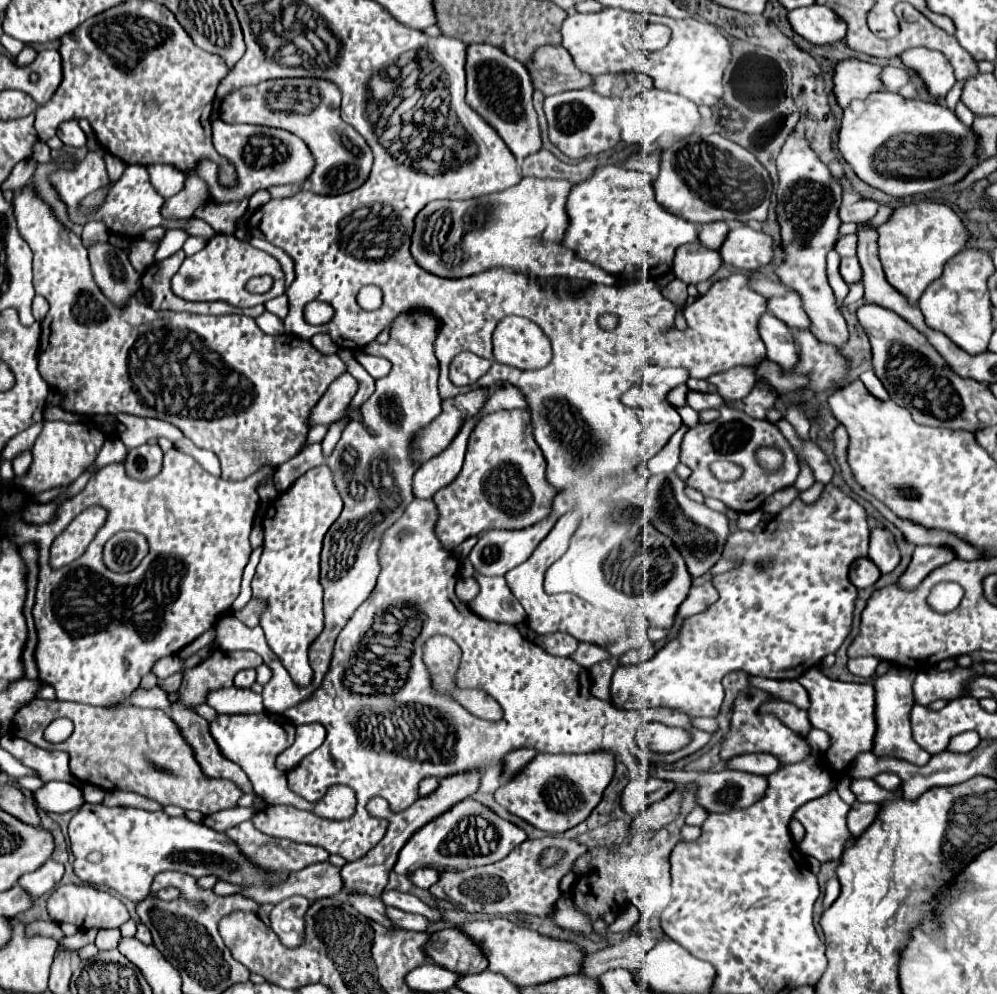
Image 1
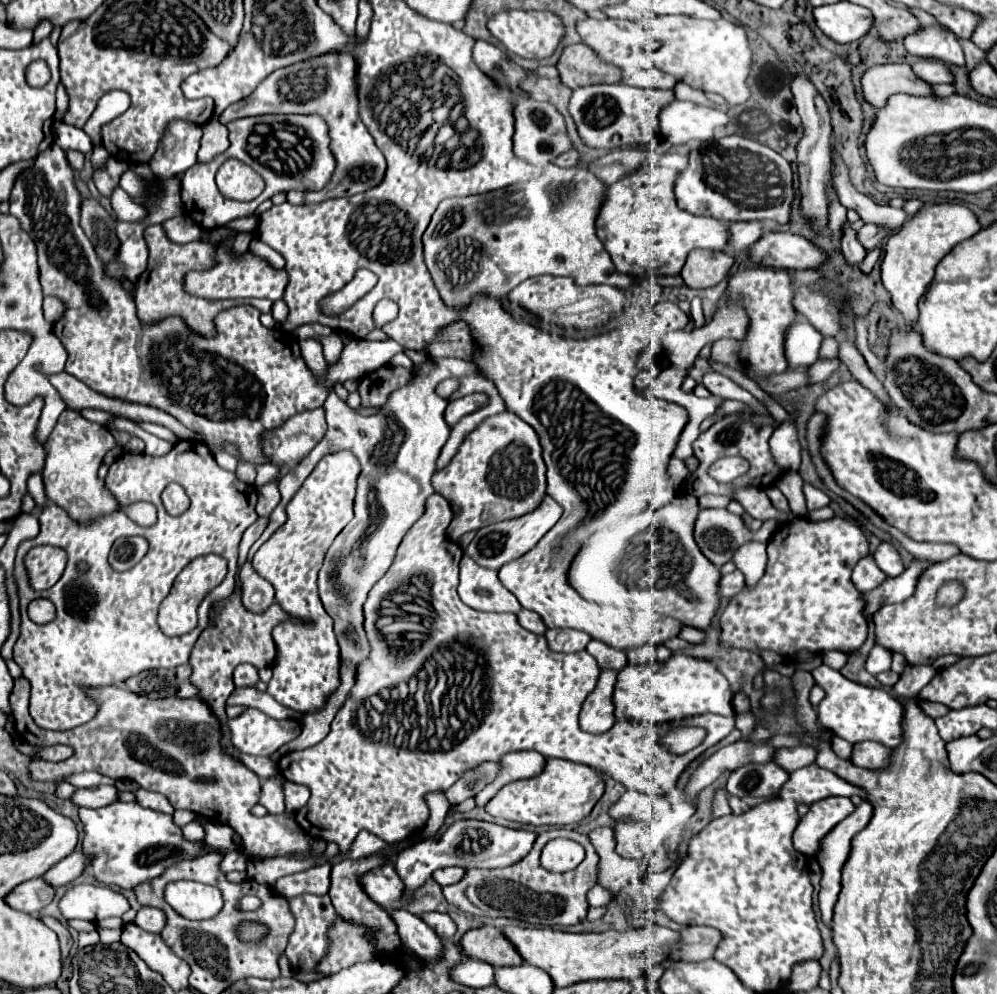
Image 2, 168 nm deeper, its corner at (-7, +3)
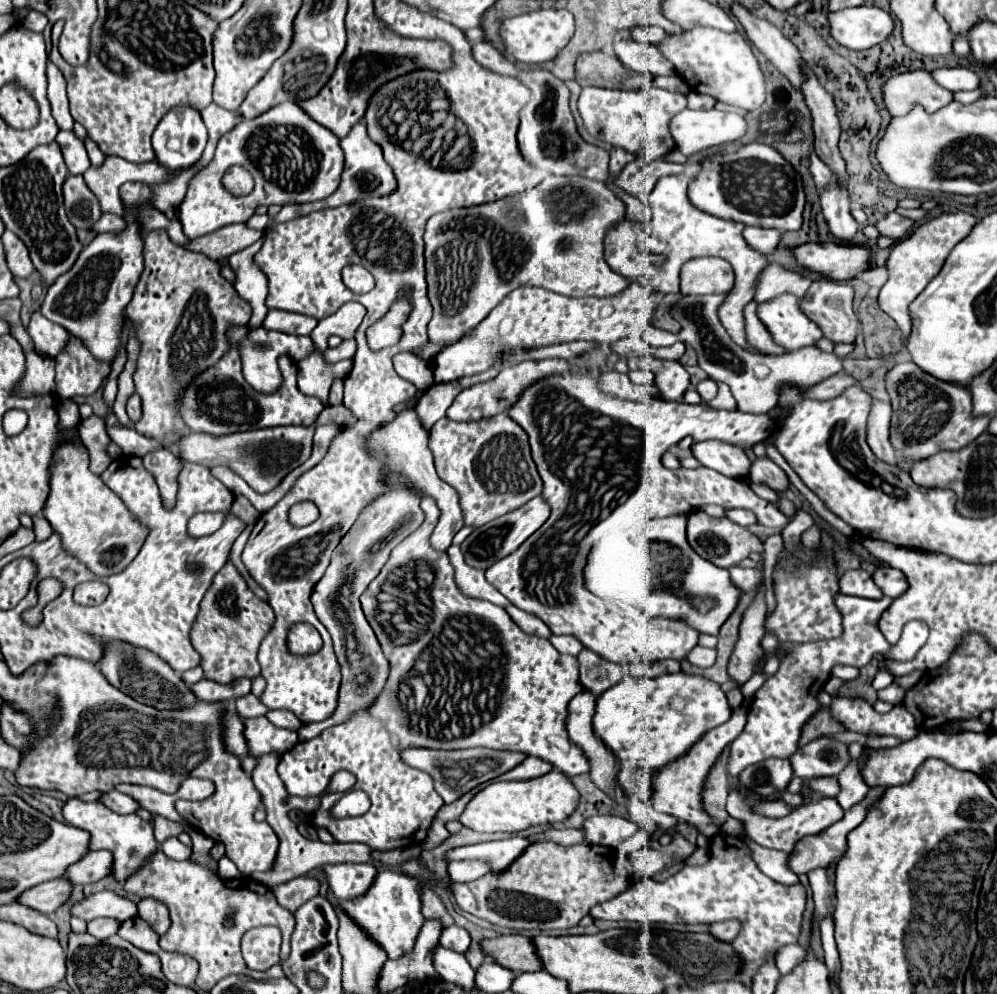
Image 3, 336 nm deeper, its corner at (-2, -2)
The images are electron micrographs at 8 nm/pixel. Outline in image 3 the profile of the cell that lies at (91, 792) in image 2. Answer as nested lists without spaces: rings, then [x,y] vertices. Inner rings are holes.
[[[109,791],[109,793],[105,793],[99,801],[105,803],[105,805],[109,805],[109,809],[113,809],[113,811],[119,813],[119,815],[135,813],[135,811],[141,807],[133,797],[125,795],[125,793],[119,793],[119,791]]]

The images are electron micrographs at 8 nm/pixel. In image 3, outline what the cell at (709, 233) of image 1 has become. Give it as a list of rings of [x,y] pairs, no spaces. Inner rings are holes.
[[[745,227],[743,237],[745,241],[751,245],[751,249],[757,249],[759,253],[775,253],[779,239],[781,239],[781,231],[777,229],[763,229],[763,227]]]

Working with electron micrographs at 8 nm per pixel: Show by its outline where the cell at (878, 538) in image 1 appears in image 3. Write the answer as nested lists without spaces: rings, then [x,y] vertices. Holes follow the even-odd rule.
[[[883,565],[883,567],[877,567],[875,573],[873,573],[873,581],[877,583],[877,587],[883,591],[883,595],[895,599],[895,597],[901,597],[905,591],[907,591],[907,577],[889,567],[889,565]]]

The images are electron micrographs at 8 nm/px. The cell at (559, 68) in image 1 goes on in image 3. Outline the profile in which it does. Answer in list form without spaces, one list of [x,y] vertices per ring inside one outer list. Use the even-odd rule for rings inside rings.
[[[593,51],[583,53],[581,59],[577,59],[577,81],[581,87],[595,85],[595,87],[607,87],[607,89],[643,89],[651,85],[649,75],[635,73],[627,69],[615,55]]]

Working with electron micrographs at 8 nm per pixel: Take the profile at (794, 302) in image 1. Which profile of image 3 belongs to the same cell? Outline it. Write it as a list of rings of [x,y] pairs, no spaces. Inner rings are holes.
[[[819,279],[819,281],[813,281],[813,285],[809,287],[809,293],[801,299],[801,309],[811,321],[817,321],[817,325],[823,331],[823,337],[835,343],[853,343],[859,333],[859,319],[851,303],[853,303],[851,285],[841,281],[831,281],[831,279]]]

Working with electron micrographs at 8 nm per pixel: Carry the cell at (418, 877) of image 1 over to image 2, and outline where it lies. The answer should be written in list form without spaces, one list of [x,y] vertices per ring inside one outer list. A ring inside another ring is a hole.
[[[442,868],[442,870],[436,870],[432,874],[432,878],[440,884],[440,886],[448,886],[448,884],[456,884],[462,876],[464,876],[466,870],[462,868]]]

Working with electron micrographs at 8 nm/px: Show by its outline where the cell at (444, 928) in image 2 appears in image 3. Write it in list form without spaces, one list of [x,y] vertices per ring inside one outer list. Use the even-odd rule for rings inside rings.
[[[457,925],[445,927],[445,933],[441,935],[441,947],[457,953],[467,953],[469,945],[471,945],[471,935],[463,927]]]

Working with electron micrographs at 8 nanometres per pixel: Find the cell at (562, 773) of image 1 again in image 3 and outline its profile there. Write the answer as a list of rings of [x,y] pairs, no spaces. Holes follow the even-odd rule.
[[[553,769],[549,775],[527,779],[527,781],[495,781],[481,789],[465,807],[459,817],[463,827],[469,827],[479,833],[515,833],[533,825],[545,825],[567,819],[579,803],[579,793],[559,769]]]

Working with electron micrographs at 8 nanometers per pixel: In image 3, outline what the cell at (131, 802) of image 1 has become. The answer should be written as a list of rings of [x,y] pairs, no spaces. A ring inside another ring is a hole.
[[[155,815],[153,827],[155,827],[155,839],[157,839],[157,843],[163,843],[165,839],[177,837],[179,833],[183,833],[183,825],[181,823],[177,825],[175,821],[169,821],[169,819],[159,817],[159,815]]]

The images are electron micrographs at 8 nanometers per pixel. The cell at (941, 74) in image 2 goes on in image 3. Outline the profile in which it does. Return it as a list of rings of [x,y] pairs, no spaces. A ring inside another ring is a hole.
[[[953,67],[953,69],[935,69],[933,77],[939,85],[945,85],[949,91],[967,91],[977,89],[981,85],[979,75],[969,67]]]

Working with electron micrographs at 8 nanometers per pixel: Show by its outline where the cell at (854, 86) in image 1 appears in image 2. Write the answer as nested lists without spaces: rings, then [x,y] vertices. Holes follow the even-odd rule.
[[[880,64],[872,66],[862,76],[862,94],[864,100],[874,108],[882,108],[892,94],[914,94],[914,96],[930,96],[930,84],[918,80],[908,64]]]

